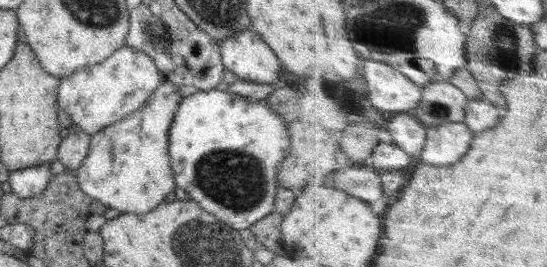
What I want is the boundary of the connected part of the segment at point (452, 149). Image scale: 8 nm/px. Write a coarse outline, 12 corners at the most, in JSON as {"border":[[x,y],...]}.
{"border":[[465,121],[429,127],[419,162],[451,166],[475,140]]}

